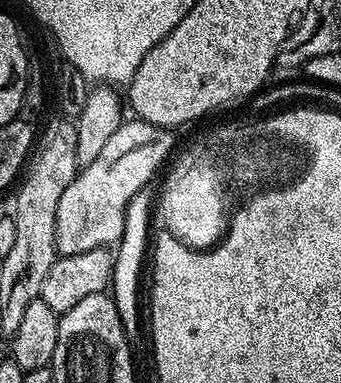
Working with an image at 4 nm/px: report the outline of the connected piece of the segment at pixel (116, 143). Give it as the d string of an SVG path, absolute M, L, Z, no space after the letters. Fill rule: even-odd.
M136 118L122 121L119 129L111 134L110 141L103 146L102 152L95 158L95 161L84 165L78 171L76 178L72 180L66 190L63 190L63 195L59 198L56 210L58 255L70 256L71 254L87 253L93 249L117 244L123 234L125 214L131 198L150 183L149 180L162 166L175 144L174 136L176 135L170 129L164 128L160 124Z

